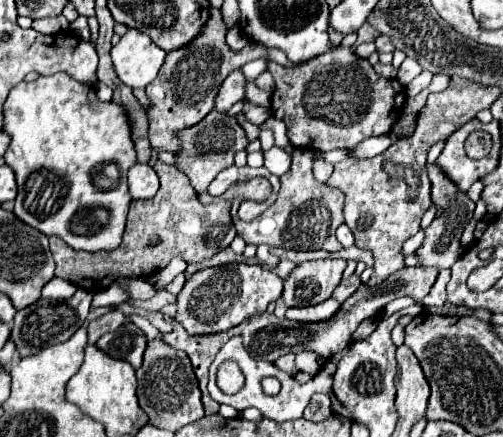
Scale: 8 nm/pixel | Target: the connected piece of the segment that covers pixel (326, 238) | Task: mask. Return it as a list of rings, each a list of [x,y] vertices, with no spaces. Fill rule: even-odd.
[[[295,149],[291,159],[291,169],[281,177],[281,189],[277,195],[277,201],[265,209],[257,219],[245,223],[235,215],[235,201],[233,201],[233,223],[237,227],[237,233],[245,237],[247,243],[253,245],[275,245],[295,251],[339,251],[341,243],[335,237],[337,227],[343,223],[343,193],[339,189],[333,189],[325,183],[319,183],[313,177],[313,159],[307,157],[307,151]]]

